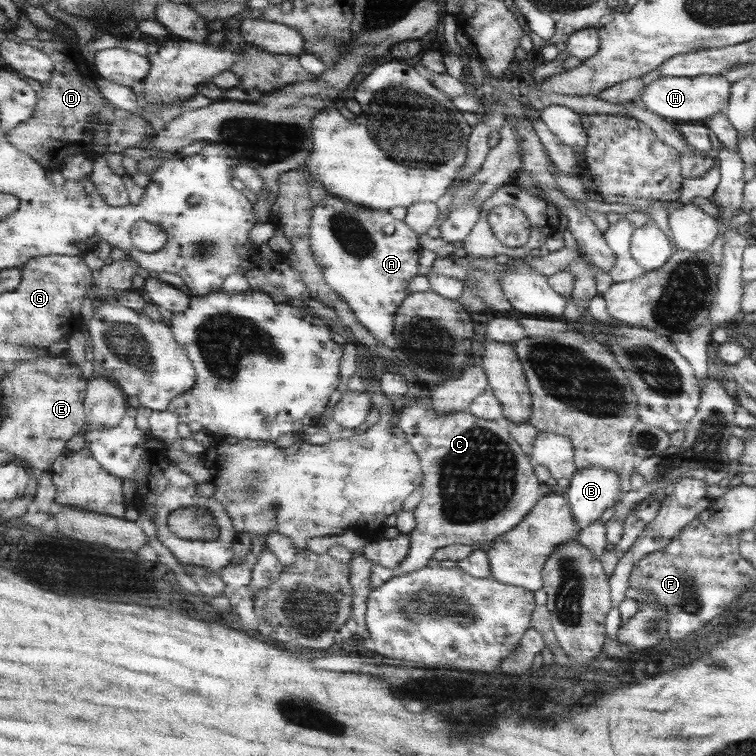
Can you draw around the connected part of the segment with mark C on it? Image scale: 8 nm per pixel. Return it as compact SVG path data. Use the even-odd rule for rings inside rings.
M416 399L409 403L406 403L403 408L400 406L400 410L397 411L397 416L393 420L395 426L397 426L397 430L401 430L401 432L405 433L405 440L407 444L412 448L412 452L417 456L418 465L422 474L422 481L419 483L419 502L415 505L413 511L414 516L414 527L411 529L411 532L408 535L409 540L409 551L407 551L407 555L405 555L405 559L401 560L401 563L392 570L393 577L401 576L416 570L419 570L423 567L429 566L429 560L431 560L431 556L433 556L433 552L437 550L437 548L444 547L445 545L451 544L462 544L462 545L471 545L474 548L479 546L480 544L494 540L495 537L502 535L504 532L507 532L513 528L513 526L517 526L519 522L521 522L521 518L531 510L531 506L539 500L541 496L541 492L539 491L539 482L533 475L533 469L531 463L528 461L528 458L525 454L523 454L522 450L519 448L519 445L511 439L508 434L508 430L505 424L498 421L492 420L483 420L480 418L475 418L469 411L468 408L463 408L463 410L457 410L455 412L449 412L449 414L441 414L441 416L437 416L435 412L433 412L433 406L431 406L430 399Z

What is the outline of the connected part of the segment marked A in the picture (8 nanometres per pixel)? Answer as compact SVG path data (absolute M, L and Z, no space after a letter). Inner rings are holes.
M325 196L314 206L311 222L313 257L321 267L325 283L333 289L348 308L352 310L356 322L373 338L380 342L393 334L393 318L399 304L408 295L407 281L417 277L417 260L420 246L418 235L412 232L401 220L394 220L387 211L362 210L340 200Z

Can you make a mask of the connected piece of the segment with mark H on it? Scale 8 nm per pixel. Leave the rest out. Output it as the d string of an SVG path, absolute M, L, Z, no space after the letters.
M701 75L691 78L659 76L655 81L643 87L643 93L637 103L653 114L663 116L668 122L692 122L692 120L707 120L717 113L724 112L729 100L730 84L721 75Z

